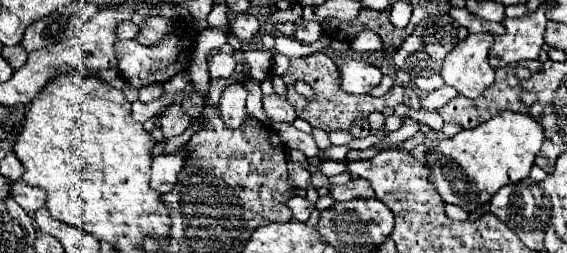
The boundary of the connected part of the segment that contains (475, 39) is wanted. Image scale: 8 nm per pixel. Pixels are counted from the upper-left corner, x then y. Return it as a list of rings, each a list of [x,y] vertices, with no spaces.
[[[490,33],[468,35],[444,59],[442,79],[460,95],[476,99],[494,81],[494,69],[488,65],[488,49],[492,47]]]

